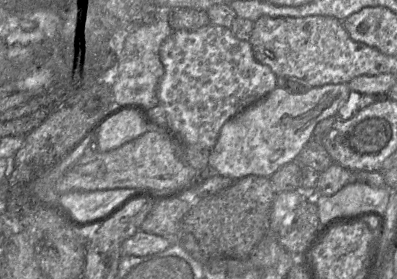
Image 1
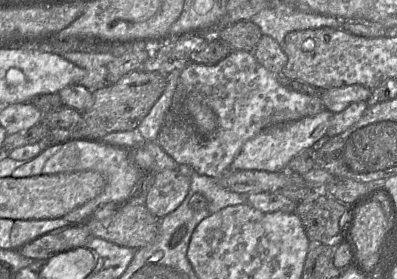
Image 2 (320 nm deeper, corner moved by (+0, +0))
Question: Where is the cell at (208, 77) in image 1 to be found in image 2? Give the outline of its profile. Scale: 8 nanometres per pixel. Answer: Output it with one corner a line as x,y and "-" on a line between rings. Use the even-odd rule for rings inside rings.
234,50
214,65
193,62
181,71
170,108
156,142
179,165
187,165
200,175
220,178
229,170
231,163
240,153
245,142
265,128
313,116
325,109
325,104
321,98
290,90
281,84
279,76
262,66
253,52
-
193,102
202,102
215,113
218,125
211,135
203,136
197,131
193,123

